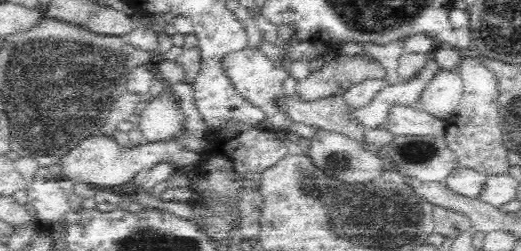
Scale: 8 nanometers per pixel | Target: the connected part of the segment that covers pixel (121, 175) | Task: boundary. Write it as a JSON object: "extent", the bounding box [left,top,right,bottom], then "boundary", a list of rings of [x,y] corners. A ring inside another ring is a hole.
{"extent":[60,134,200,189],"boundary":[[[109,134],[105,138],[87,138],[70,150],[60,163],[62,176],[77,183],[84,183],[91,188],[111,189],[115,186],[133,184],[135,176],[153,168],[157,162],[167,159],[173,167],[182,170],[200,161],[200,153],[185,148],[181,143],[173,140],[163,142],[132,143],[129,148],[122,148]]]}

